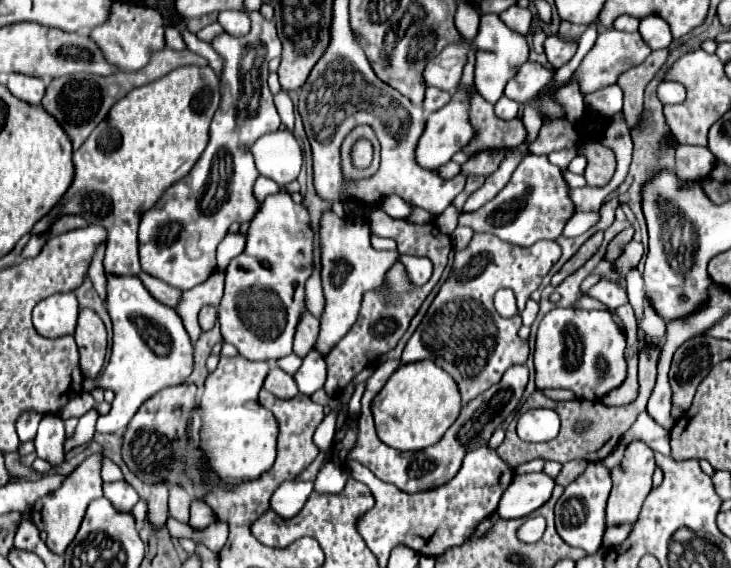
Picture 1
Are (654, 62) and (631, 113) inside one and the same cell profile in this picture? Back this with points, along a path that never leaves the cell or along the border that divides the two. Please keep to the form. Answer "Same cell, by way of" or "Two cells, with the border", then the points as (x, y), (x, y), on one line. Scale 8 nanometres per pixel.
Same cell, by way of (637, 98)

